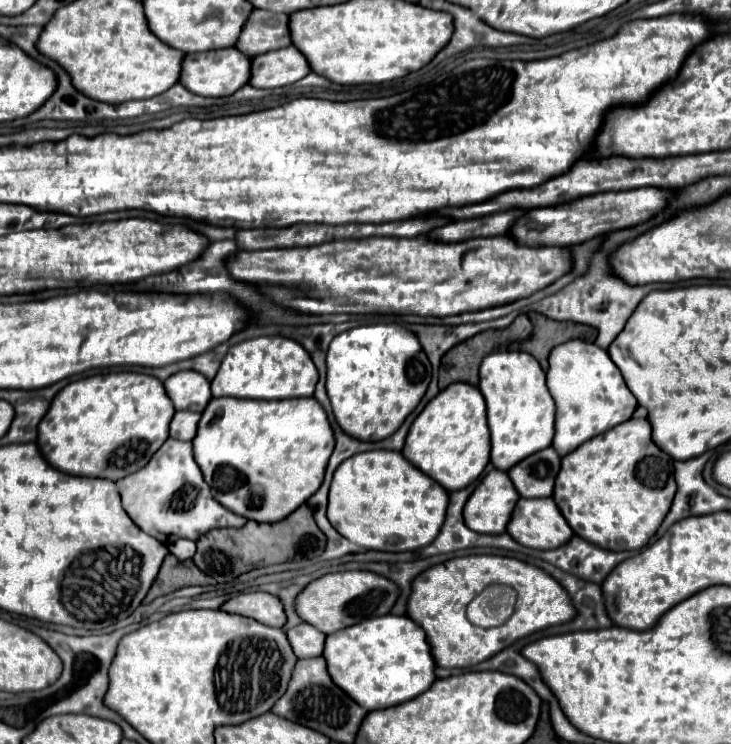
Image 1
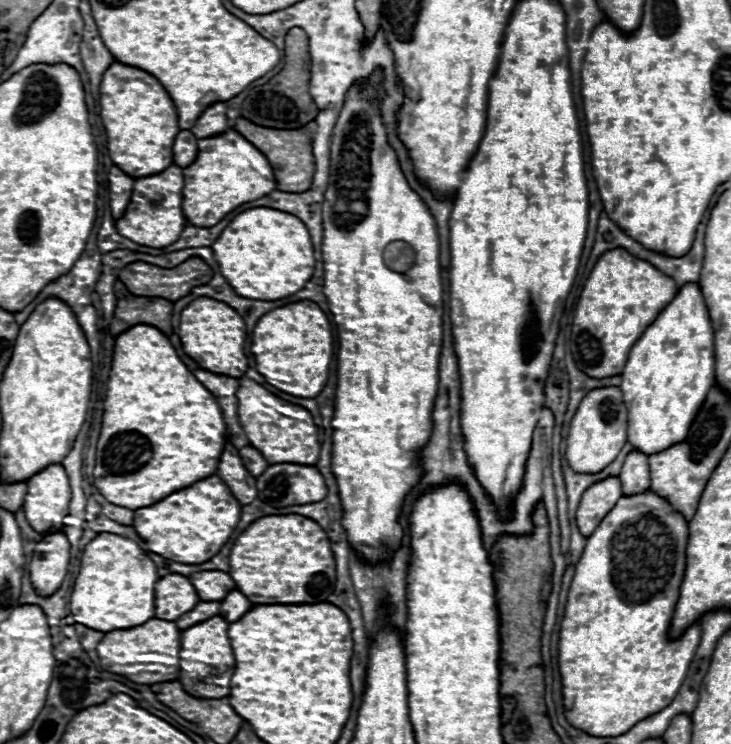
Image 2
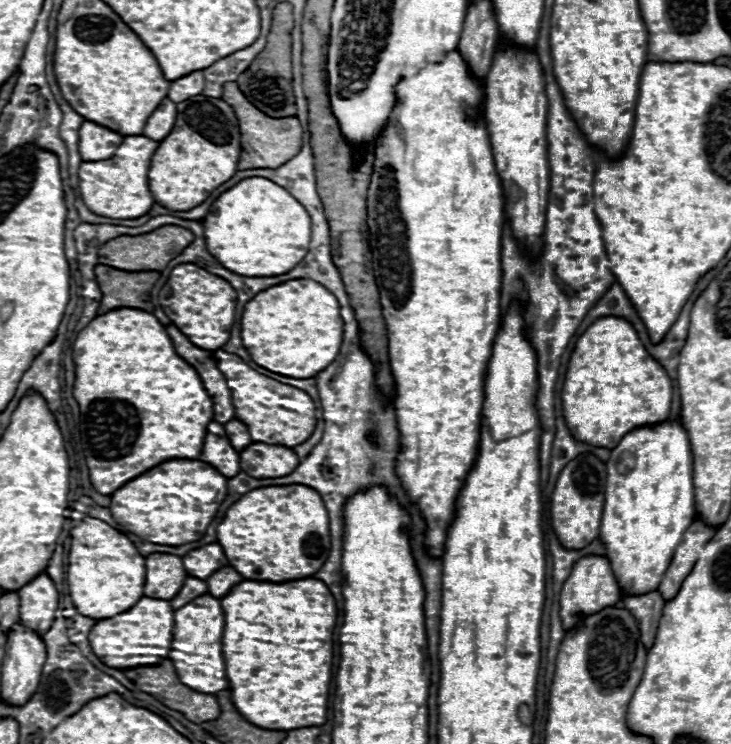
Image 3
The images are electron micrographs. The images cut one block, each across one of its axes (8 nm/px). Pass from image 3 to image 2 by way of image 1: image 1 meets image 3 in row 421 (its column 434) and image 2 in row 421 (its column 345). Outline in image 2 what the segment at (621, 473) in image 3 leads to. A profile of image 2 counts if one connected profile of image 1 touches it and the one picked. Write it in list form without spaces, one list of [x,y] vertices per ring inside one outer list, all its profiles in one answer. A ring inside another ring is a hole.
[[[688,282],[678,288],[666,308],[656,316],[656,320],[644,330],[640,340],[632,346],[628,362],[622,372],[622,392],[624,404],[628,408],[628,442],[634,448],[640,448],[648,456],[660,452],[676,442],[682,442],[688,436],[688,428],[714,382],[714,330],[698,282]]]

